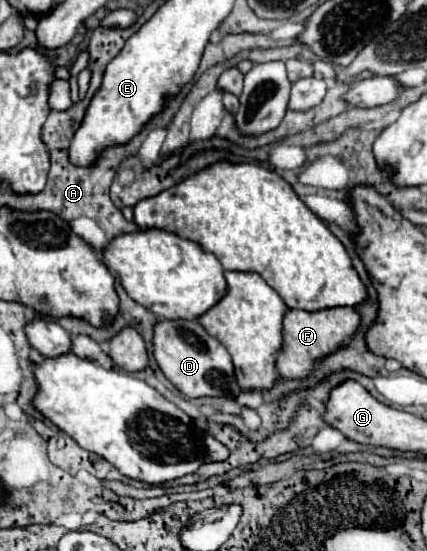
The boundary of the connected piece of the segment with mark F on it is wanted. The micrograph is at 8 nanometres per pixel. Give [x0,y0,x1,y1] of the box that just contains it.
[277,307,361,379]

